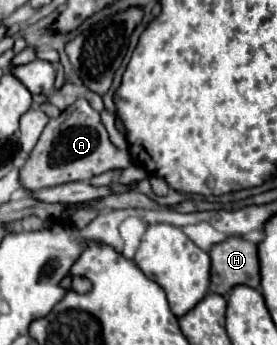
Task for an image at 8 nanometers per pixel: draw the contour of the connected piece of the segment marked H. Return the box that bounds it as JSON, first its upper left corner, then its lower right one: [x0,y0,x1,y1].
[210,236,260,294]

